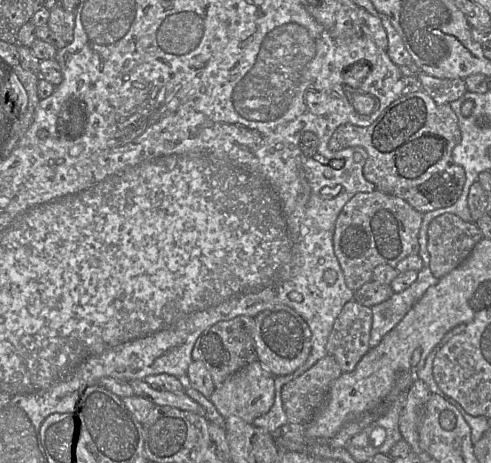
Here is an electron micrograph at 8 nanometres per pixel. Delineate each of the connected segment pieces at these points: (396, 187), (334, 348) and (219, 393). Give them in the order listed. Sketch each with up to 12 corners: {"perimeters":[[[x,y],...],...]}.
{"perimeters":[[[421,89],[367,127],[339,126],[363,147],[364,177],[418,212],[453,205],[465,171],[450,105]],[[348,301],[326,349],[342,373],[368,352],[372,307]],[[259,361],[209,397],[224,418],[253,423],[273,406],[275,376]]]}

